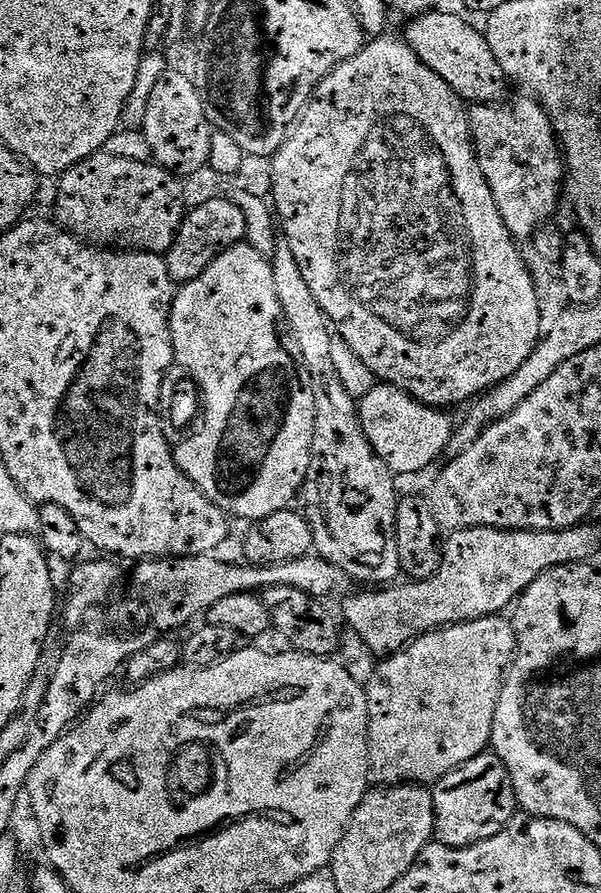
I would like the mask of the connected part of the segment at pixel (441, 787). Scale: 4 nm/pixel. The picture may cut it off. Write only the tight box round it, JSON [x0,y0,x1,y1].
[431,754,502,848]

